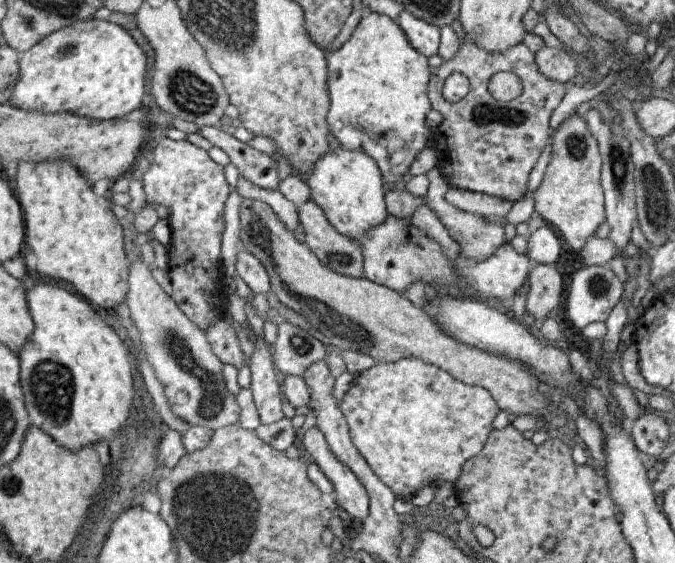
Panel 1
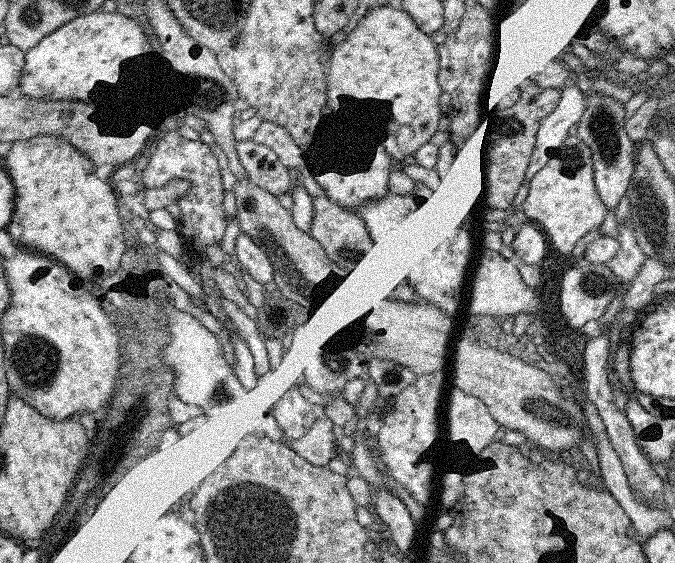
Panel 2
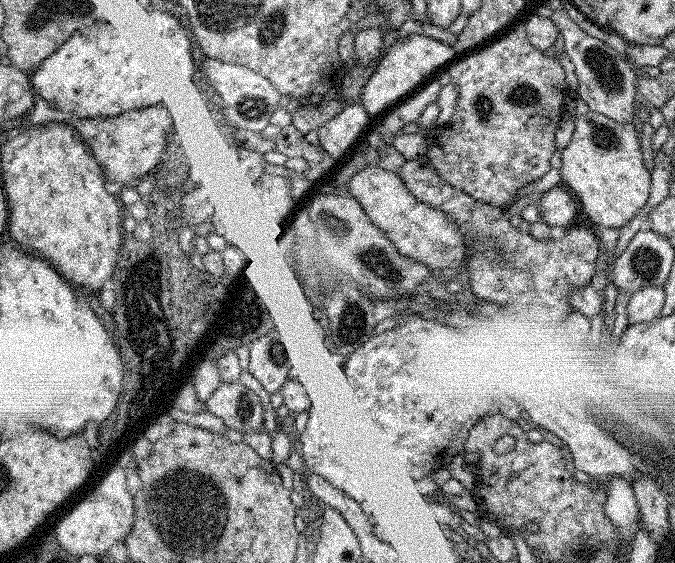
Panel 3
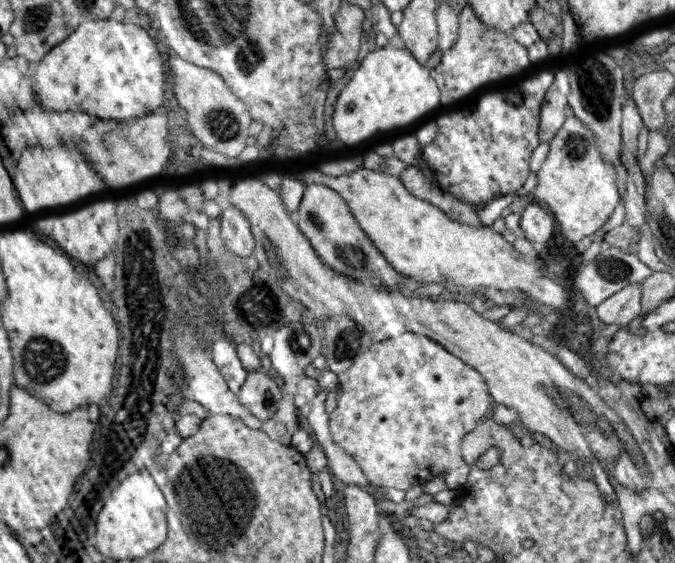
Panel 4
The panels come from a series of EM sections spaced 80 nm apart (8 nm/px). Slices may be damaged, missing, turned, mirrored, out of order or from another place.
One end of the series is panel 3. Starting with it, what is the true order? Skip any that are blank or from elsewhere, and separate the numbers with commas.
3, 4, 2, 1

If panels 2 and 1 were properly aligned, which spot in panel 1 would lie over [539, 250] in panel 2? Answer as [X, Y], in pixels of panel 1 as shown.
[552, 247]

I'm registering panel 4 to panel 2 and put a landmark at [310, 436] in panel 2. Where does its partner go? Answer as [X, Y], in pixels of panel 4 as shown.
[274, 412]

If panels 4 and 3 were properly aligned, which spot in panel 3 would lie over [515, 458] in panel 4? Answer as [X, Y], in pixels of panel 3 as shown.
[528, 451]

